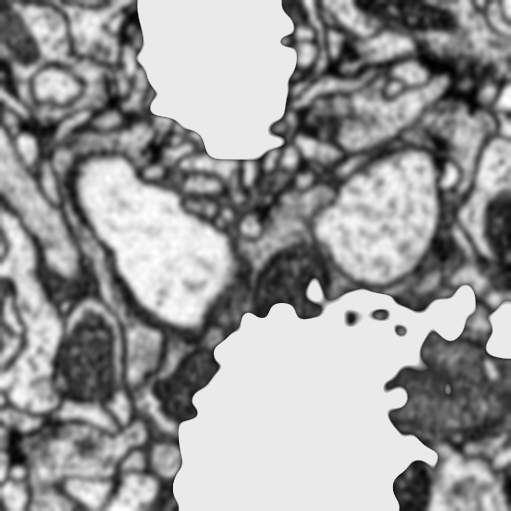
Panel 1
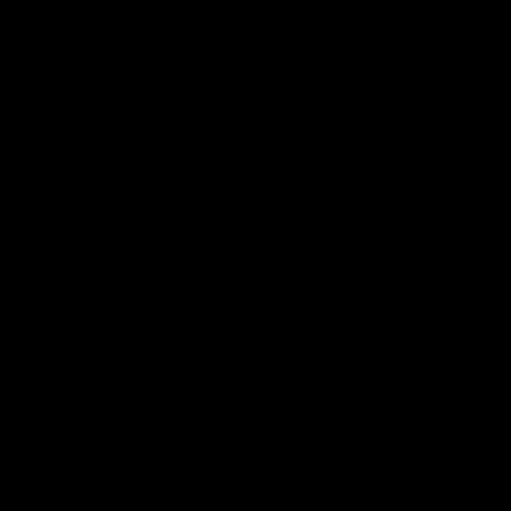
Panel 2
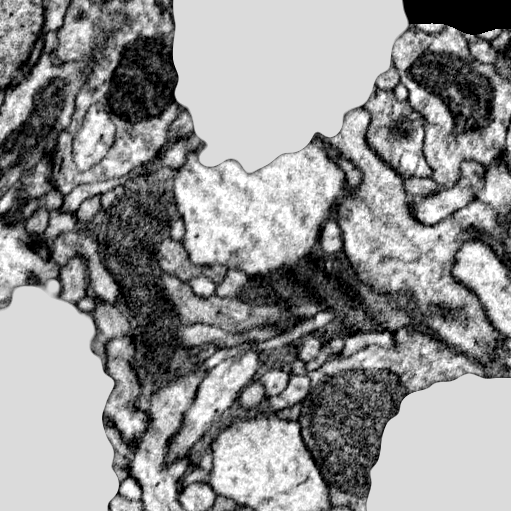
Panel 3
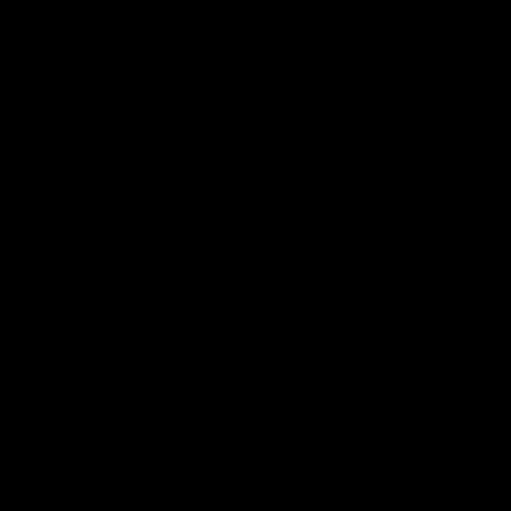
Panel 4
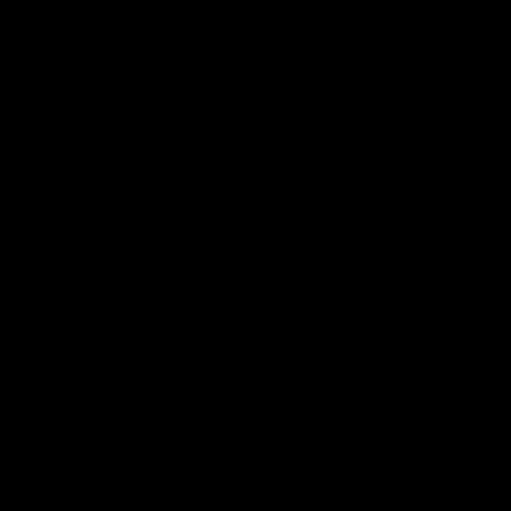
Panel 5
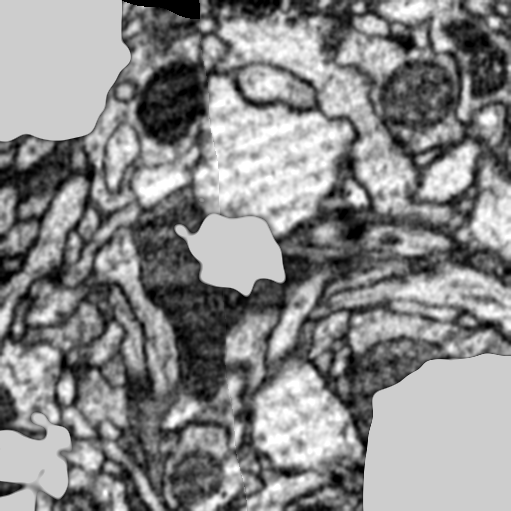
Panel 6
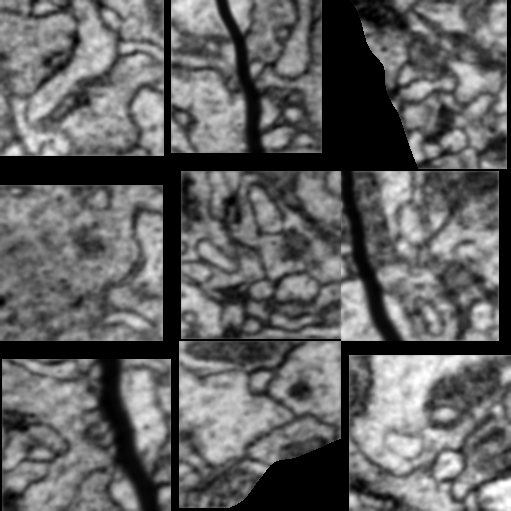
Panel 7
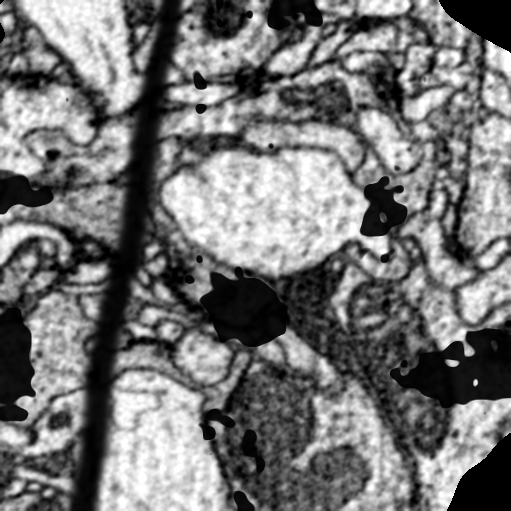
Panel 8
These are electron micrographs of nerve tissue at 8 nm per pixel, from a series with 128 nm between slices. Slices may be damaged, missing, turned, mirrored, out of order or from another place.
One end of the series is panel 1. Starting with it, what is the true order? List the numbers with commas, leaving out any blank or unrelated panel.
1, 7, 8, 3, 6

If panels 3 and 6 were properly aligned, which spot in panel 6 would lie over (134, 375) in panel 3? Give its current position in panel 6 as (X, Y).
(187, 395)

